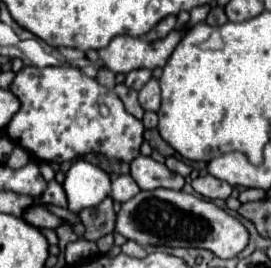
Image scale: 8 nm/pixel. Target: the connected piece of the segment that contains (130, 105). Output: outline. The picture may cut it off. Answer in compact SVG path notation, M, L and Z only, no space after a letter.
M116 85L116 87L114 87L114 91L116 91L116 95L122 99L122 103L124 103L126 111L128 111L130 115L134 115L134 117L142 119L144 109L142 109L142 107L140 107L140 103L138 103L138 93L136 93L134 89L128 89L126 85Z

